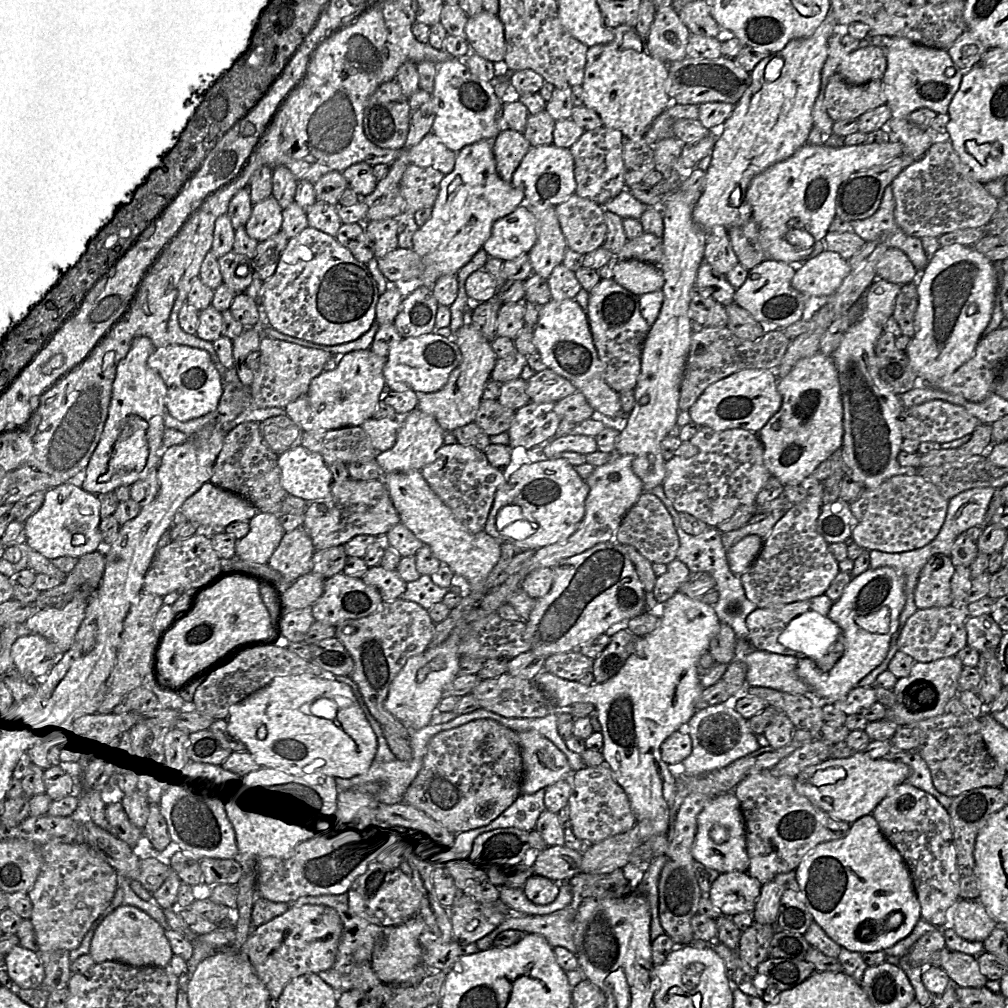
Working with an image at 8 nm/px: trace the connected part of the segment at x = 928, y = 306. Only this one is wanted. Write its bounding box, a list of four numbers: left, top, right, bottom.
[906,244,996,383]

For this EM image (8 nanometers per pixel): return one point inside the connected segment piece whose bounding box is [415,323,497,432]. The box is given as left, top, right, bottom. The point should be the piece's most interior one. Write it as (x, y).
(456, 404)

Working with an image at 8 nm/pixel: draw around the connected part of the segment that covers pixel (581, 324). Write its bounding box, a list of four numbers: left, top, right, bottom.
[533,299,624,418]

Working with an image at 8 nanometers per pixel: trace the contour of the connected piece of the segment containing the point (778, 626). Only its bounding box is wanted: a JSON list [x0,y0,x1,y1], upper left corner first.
[746,594,834,658]

